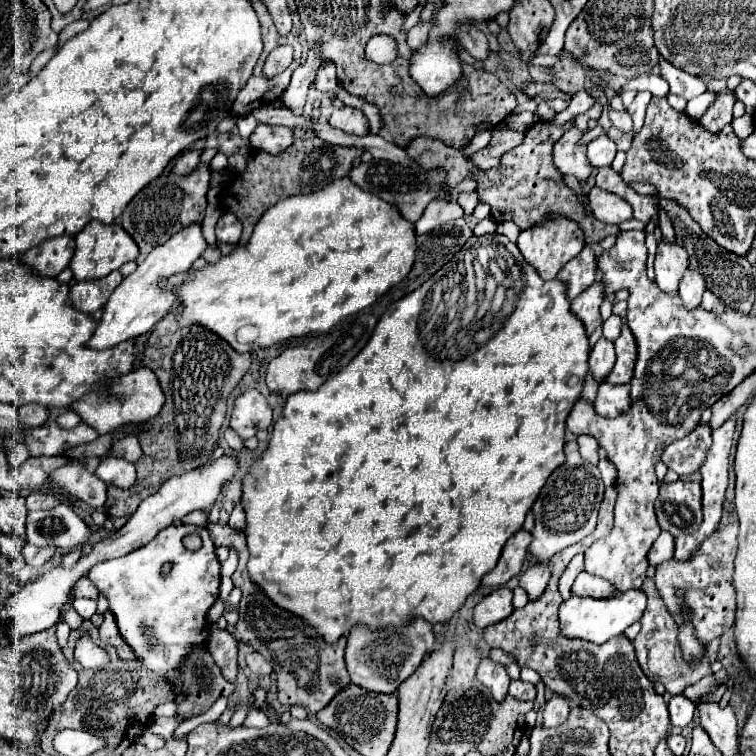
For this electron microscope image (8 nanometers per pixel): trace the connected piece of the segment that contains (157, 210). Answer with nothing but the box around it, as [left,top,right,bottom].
[115,165,209,263]

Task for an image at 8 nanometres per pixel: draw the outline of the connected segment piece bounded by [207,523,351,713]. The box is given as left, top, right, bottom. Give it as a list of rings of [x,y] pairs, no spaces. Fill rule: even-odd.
[[[207,525],[211,539],[215,545],[233,545],[239,551],[239,565],[233,573],[235,587],[241,589],[241,601],[239,601],[239,623],[237,623],[237,639],[257,653],[261,653],[265,659],[271,661],[275,673],[277,673],[277,685],[279,685],[279,701],[283,705],[301,705],[309,713],[317,713],[325,709],[331,699],[343,691],[351,679],[345,667],[345,639],[339,639],[337,645],[327,645],[323,639],[317,639],[317,633],[311,627],[305,627],[301,619],[295,615],[289,615],[287,611],[281,611],[279,607],[273,607],[269,599],[265,599],[265,593],[257,589],[257,585],[245,575],[247,565],[247,545],[245,535],[241,531],[235,531],[231,527],[221,525]]]

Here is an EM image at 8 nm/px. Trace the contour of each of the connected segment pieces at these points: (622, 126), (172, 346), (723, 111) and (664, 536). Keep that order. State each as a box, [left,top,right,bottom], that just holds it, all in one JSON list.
[[609,107,631,131],[105,309,251,517],[701,95,735,133],[647,531,673,565]]

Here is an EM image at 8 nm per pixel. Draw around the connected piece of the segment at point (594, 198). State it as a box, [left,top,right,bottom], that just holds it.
[589,187,631,223]

